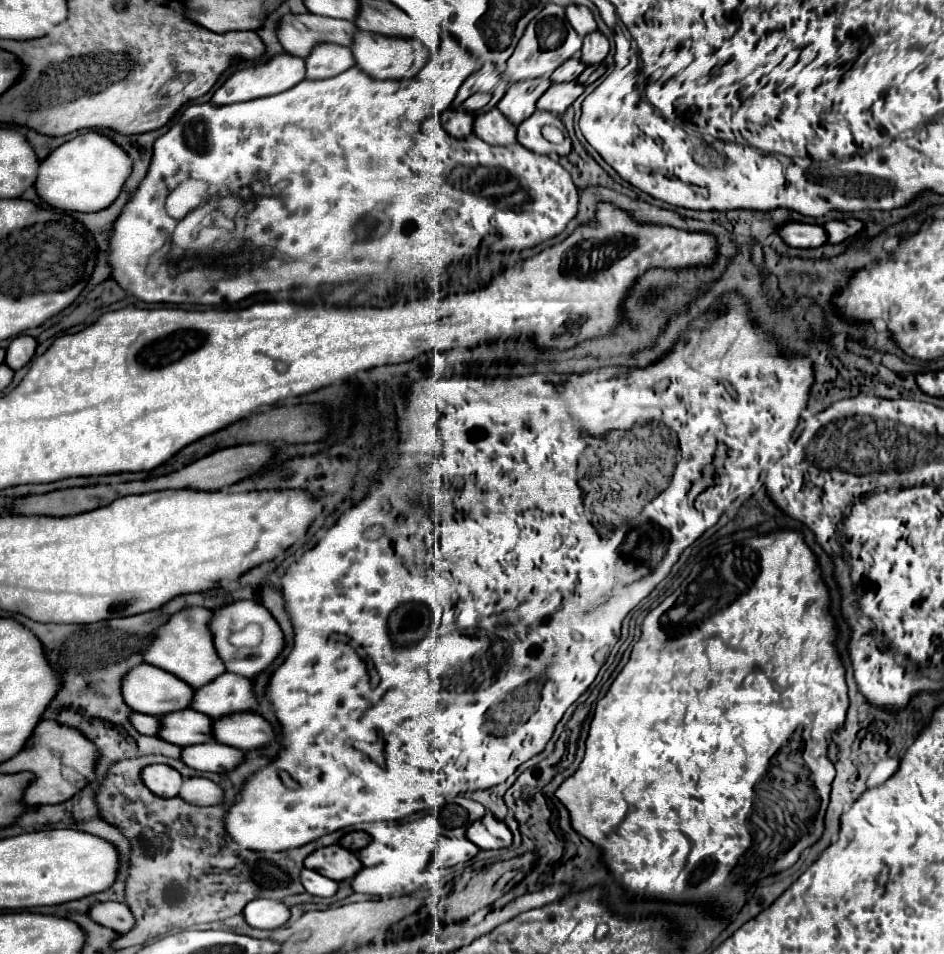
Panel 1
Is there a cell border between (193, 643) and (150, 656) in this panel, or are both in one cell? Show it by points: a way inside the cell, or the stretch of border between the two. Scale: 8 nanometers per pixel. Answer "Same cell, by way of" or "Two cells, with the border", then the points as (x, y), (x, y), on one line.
Same cell, by way of (170, 643)

